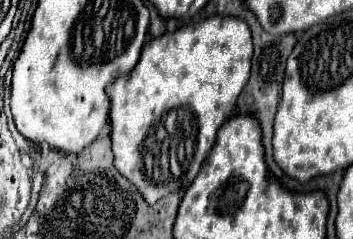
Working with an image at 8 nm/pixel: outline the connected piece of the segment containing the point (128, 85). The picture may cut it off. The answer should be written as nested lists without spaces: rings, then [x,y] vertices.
[[[214,16],[196,26],[186,26],[154,38],[144,46],[136,68],[126,76],[116,78],[116,82],[106,88],[110,100],[108,116],[112,126],[114,168],[138,188],[148,204],[154,204],[172,192],[184,192],[192,184],[214,146],[218,128],[230,118],[236,98],[240,96],[244,82],[248,82],[250,58],[252,36],[248,24],[232,16]]]

